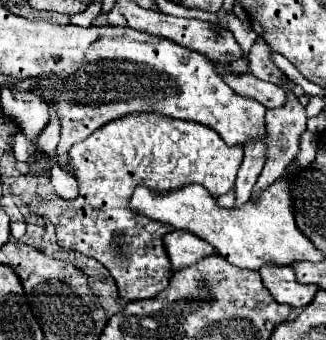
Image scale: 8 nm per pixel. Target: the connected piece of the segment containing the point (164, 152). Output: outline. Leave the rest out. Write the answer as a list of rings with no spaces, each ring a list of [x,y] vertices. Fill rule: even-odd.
[[[131,114],[101,126],[99,130],[95,130],[95,134],[73,146],[69,150],[69,162],[71,162],[69,172],[79,182],[79,196],[71,202],[43,202],[43,204],[35,202],[29,206],[29,210],[53,222],[53,226],[57,228],[57,244],[63,250],[77,250],[101,262],[109,270],[119,288],[119,302],[127,304],[135,300],[155,298],[159,292],[163,292],[169,286],[169,278],[173,276],[173,268],[163,244],[163,236],[173,232],[173,228],[133,212],[129,208],[133,190],[139,184],[147,186],[153,192],[171,192],[187,184],[201,184],[209,190],[213,198],[223,196],[233,190],[237,170],[243,162],[243,148],[241,146],[227,148],[223,138],[219,138],[219,134],[197,122],[173,120],[161,114]]]

